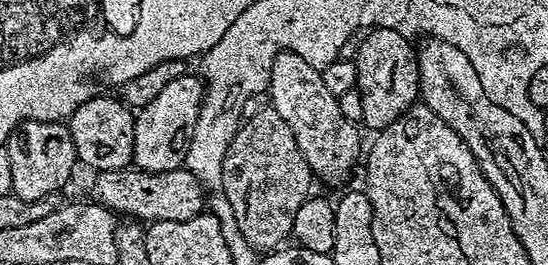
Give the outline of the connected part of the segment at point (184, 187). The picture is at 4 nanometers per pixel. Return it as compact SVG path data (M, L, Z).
M139 169L101 171L95 179L95 198L100 204L110 208L117 216L143 221L148 225L162 221L190 221L190 217L201 214L206 207L205 184L183 169L166 173Z

